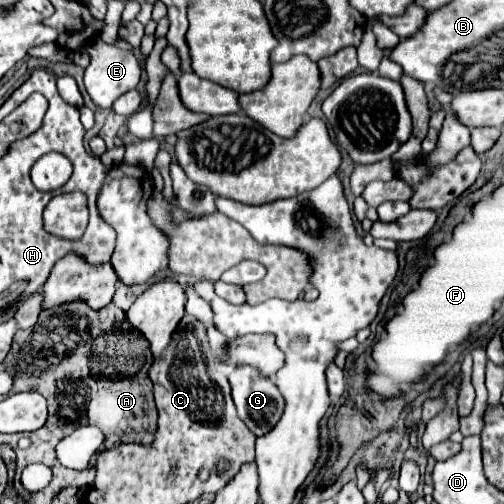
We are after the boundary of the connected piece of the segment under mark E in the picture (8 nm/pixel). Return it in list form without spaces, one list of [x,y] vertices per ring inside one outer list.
[[[93,36],[93,40],[85,46],[85,50],[91,56],[91,64],[85,68],[85,88],[97,106],[111,108],[115,98],[119,98],[121,94],[125,94],[137,86],[139,76],[141,76],[139,60],[135,58],[133,50],[107,46],[99,36]]]

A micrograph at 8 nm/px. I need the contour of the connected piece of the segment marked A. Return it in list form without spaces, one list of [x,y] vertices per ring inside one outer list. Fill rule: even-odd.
[[[85,302],[63,304],[43,310],[39,322],[33,328],[21,330],[13,336],[7,358],[13,358],[13,394],[15,392],[39,392],[47,398],[49,420],[83,420],[83,426],[91,424],[101,428],[111,442],[153,440],[157,410],[151,392],[149,366],[153,362],[149,342],[127,322],[125,312],[115,304],[103,310],[91,310]]]

